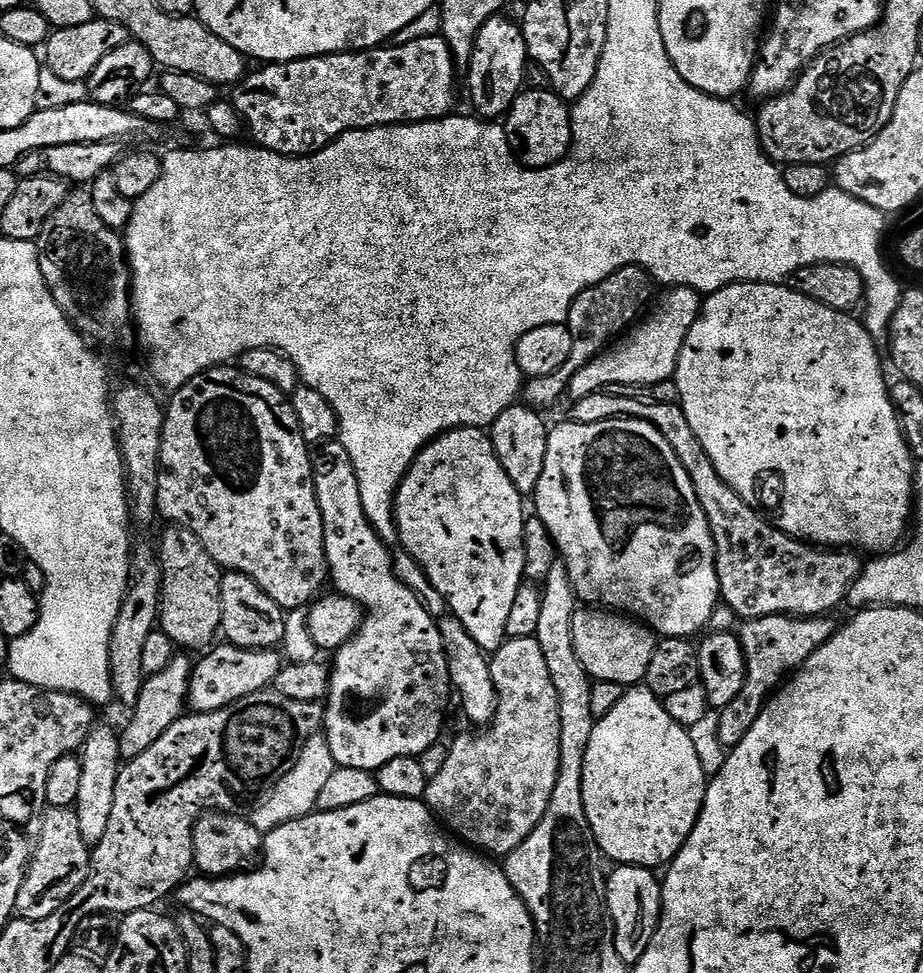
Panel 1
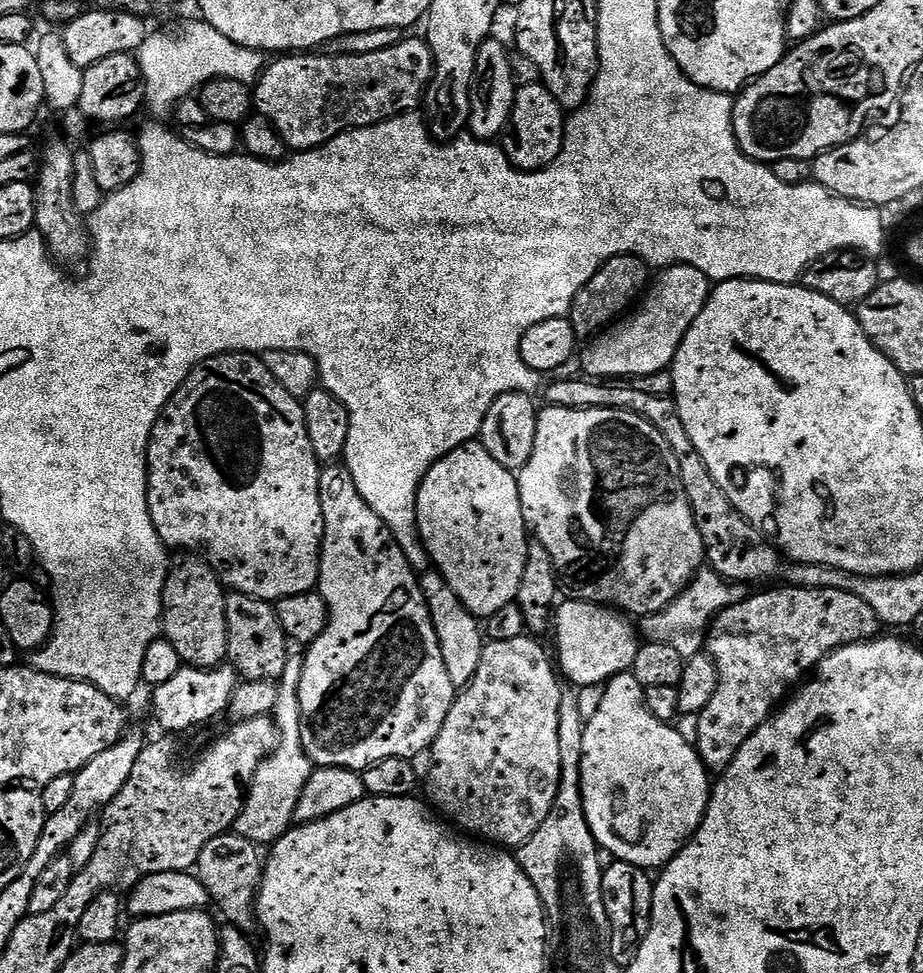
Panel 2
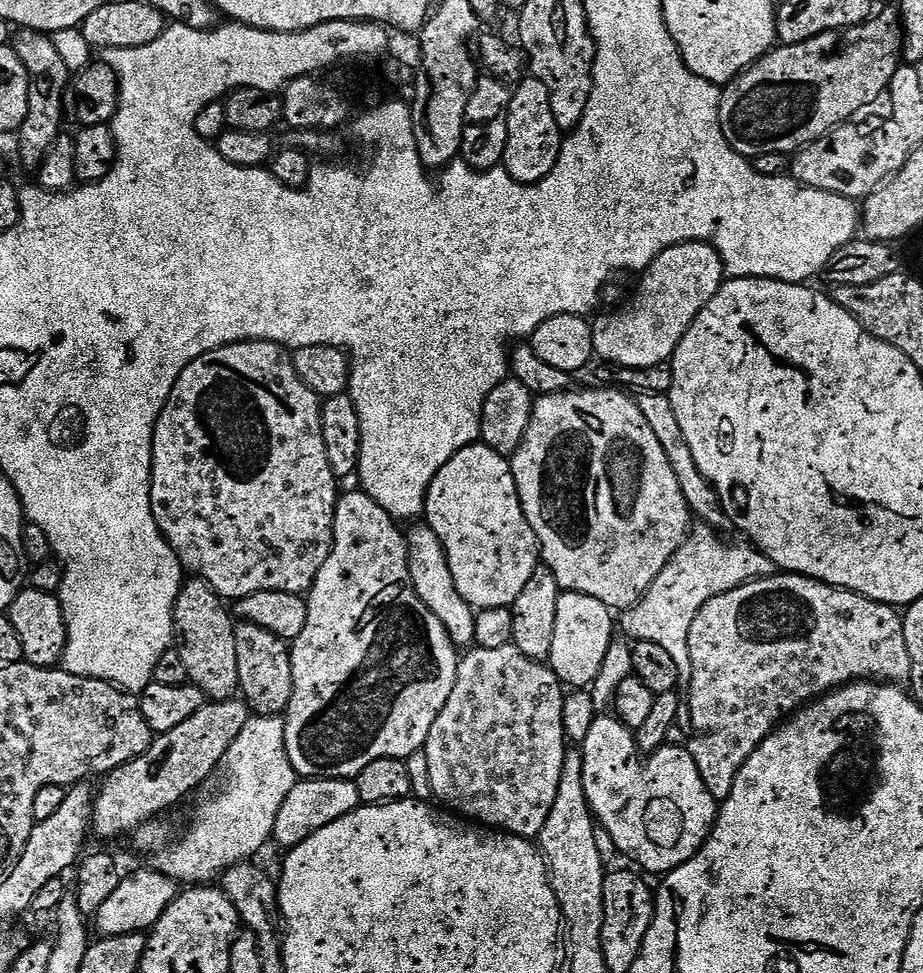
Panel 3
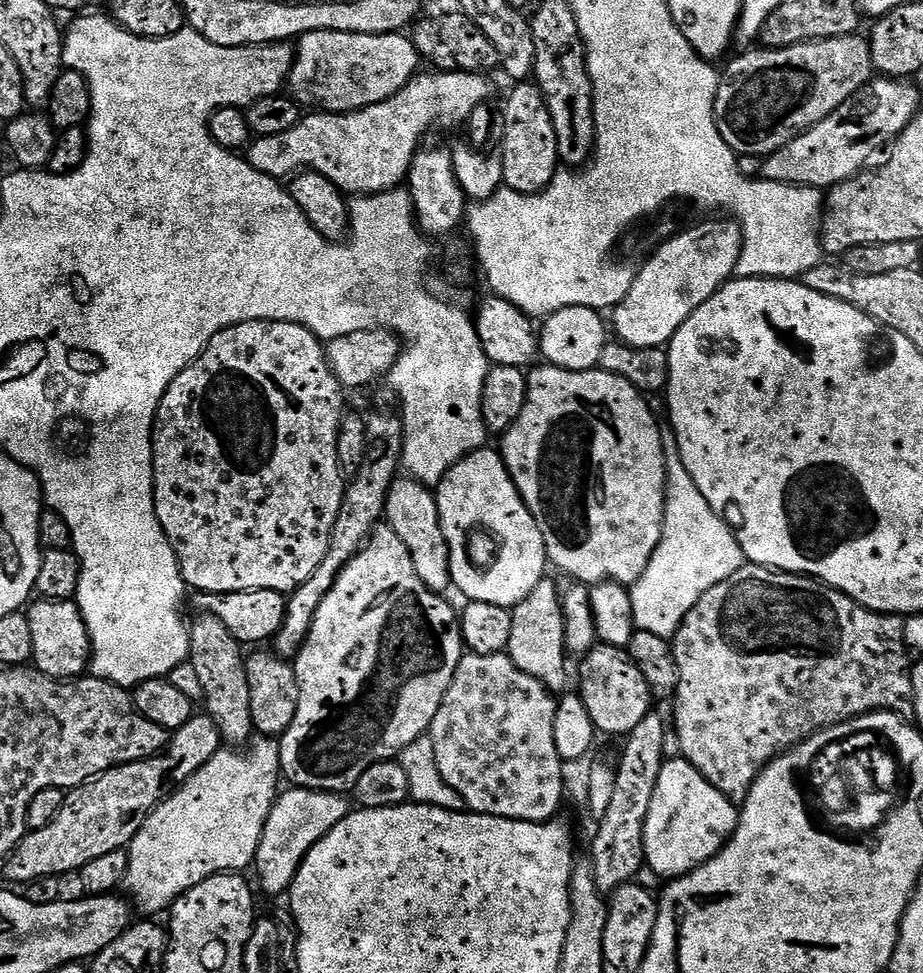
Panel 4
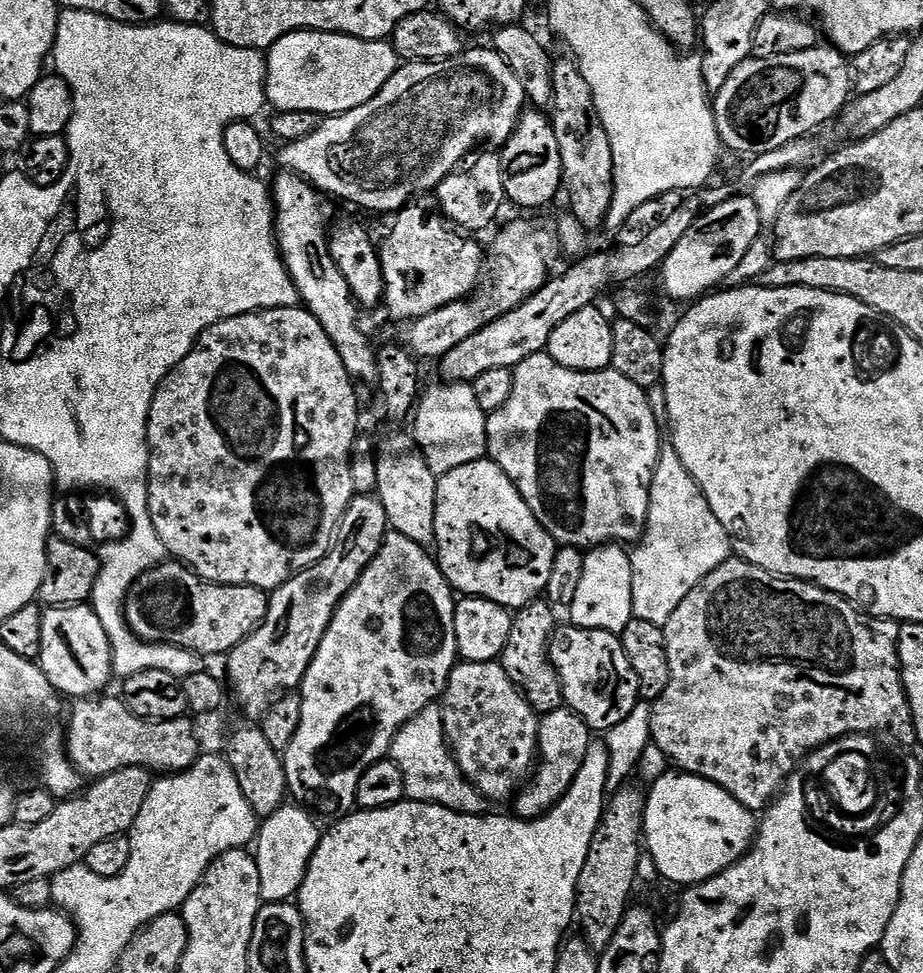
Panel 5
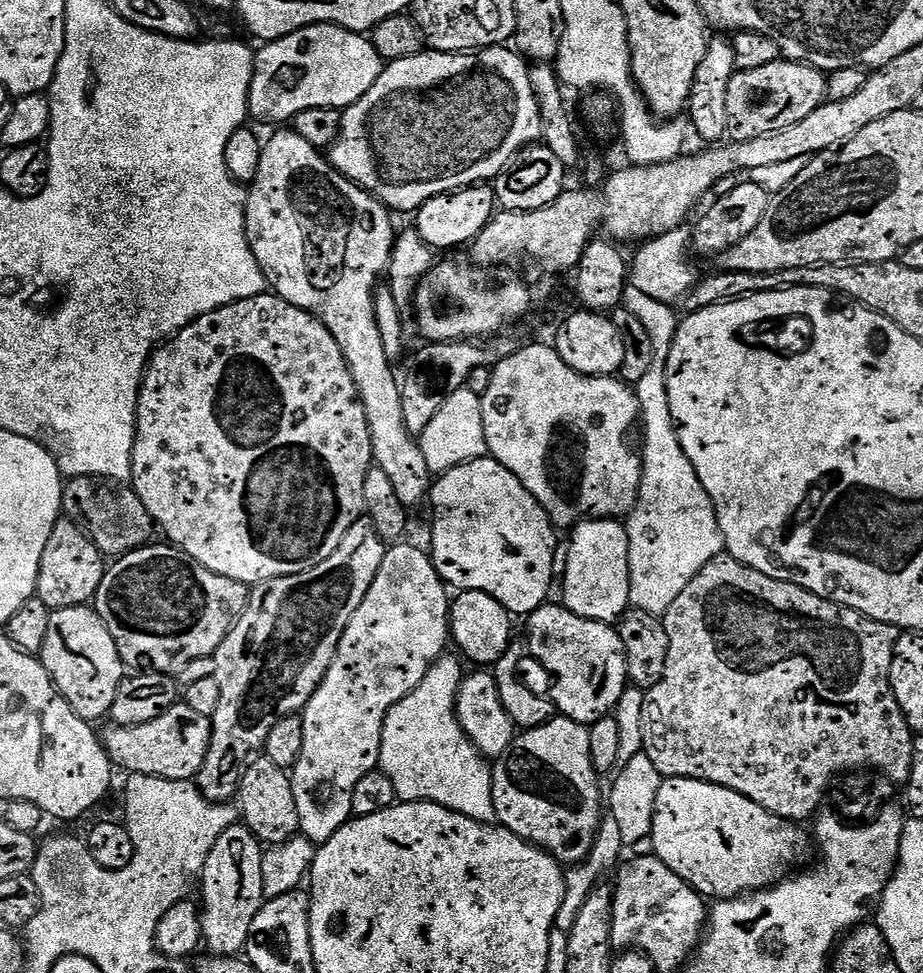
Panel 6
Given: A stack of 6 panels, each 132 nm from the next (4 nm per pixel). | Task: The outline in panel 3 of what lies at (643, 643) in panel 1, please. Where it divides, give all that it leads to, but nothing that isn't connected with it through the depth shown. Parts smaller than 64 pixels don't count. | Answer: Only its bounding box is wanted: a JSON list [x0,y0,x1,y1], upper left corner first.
[547,591,618,690]

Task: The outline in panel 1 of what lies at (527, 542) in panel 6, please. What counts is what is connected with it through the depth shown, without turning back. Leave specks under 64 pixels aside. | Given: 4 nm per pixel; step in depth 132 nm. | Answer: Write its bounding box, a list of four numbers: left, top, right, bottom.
[396,428,526,654]

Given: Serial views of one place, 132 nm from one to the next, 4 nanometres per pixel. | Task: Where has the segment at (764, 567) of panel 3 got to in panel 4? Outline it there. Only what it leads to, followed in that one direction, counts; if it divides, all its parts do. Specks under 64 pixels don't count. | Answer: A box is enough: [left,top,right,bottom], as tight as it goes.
[631,423,746,637]

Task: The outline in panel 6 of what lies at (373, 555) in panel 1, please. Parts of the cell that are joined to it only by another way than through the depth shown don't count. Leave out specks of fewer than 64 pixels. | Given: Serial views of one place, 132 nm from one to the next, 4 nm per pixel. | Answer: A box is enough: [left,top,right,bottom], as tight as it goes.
[290,542,450,846]

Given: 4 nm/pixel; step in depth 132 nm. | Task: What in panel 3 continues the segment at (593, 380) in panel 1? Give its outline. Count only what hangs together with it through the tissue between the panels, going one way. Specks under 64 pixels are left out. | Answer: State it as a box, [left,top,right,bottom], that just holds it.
[592,242,726,368]

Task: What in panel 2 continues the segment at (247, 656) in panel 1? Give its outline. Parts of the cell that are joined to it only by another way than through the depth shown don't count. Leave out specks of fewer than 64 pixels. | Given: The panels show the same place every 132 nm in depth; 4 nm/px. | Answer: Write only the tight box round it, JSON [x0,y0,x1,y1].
[151,662,238,734]

